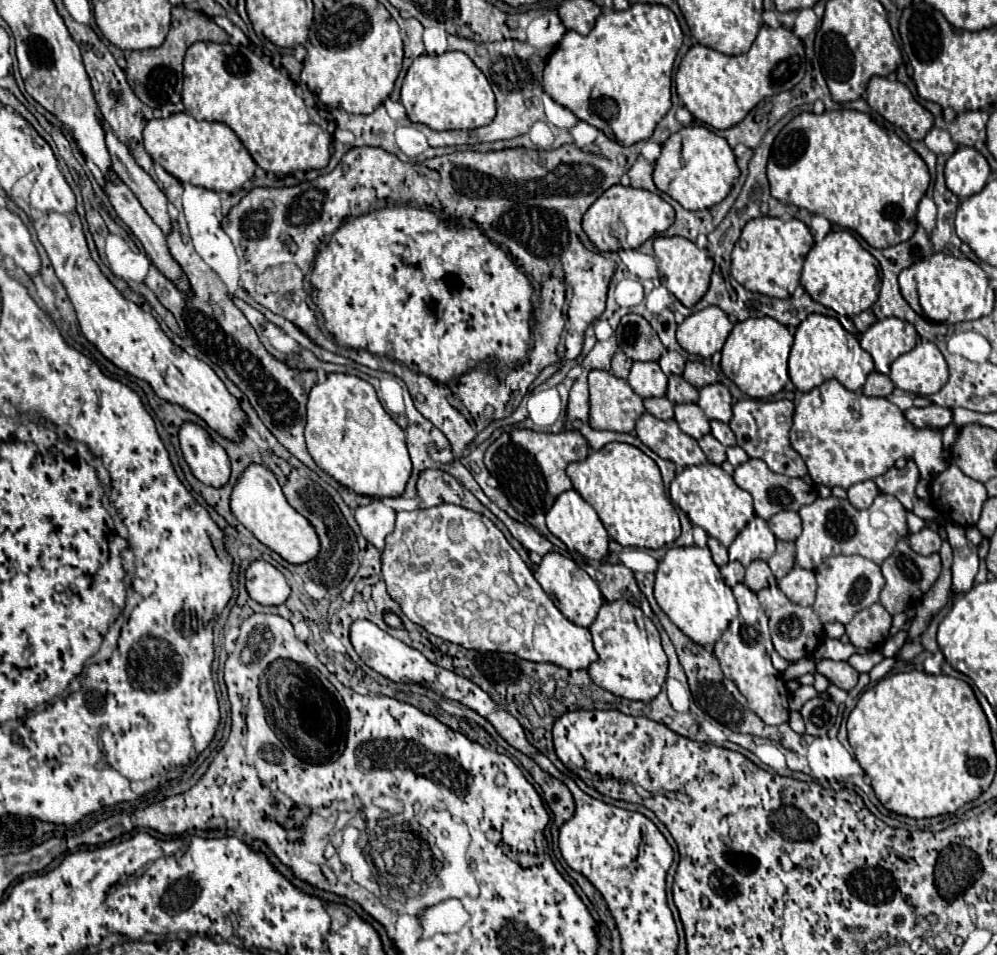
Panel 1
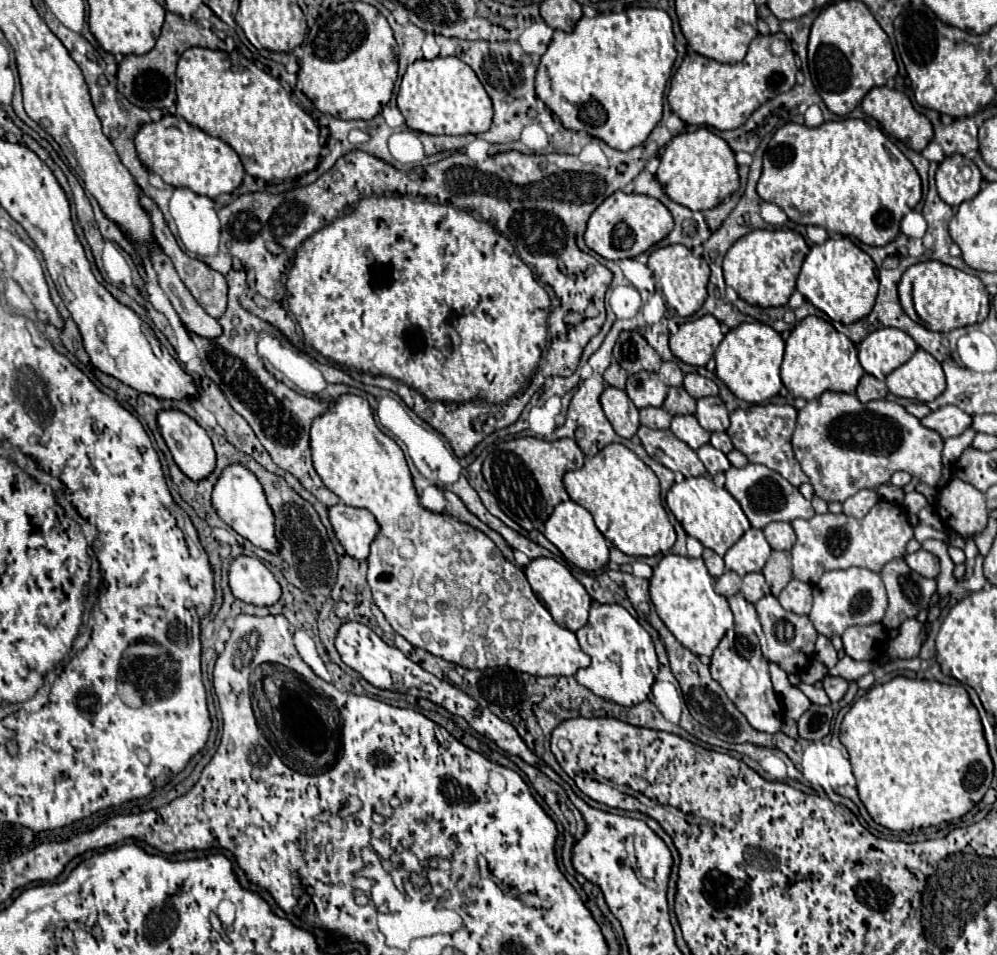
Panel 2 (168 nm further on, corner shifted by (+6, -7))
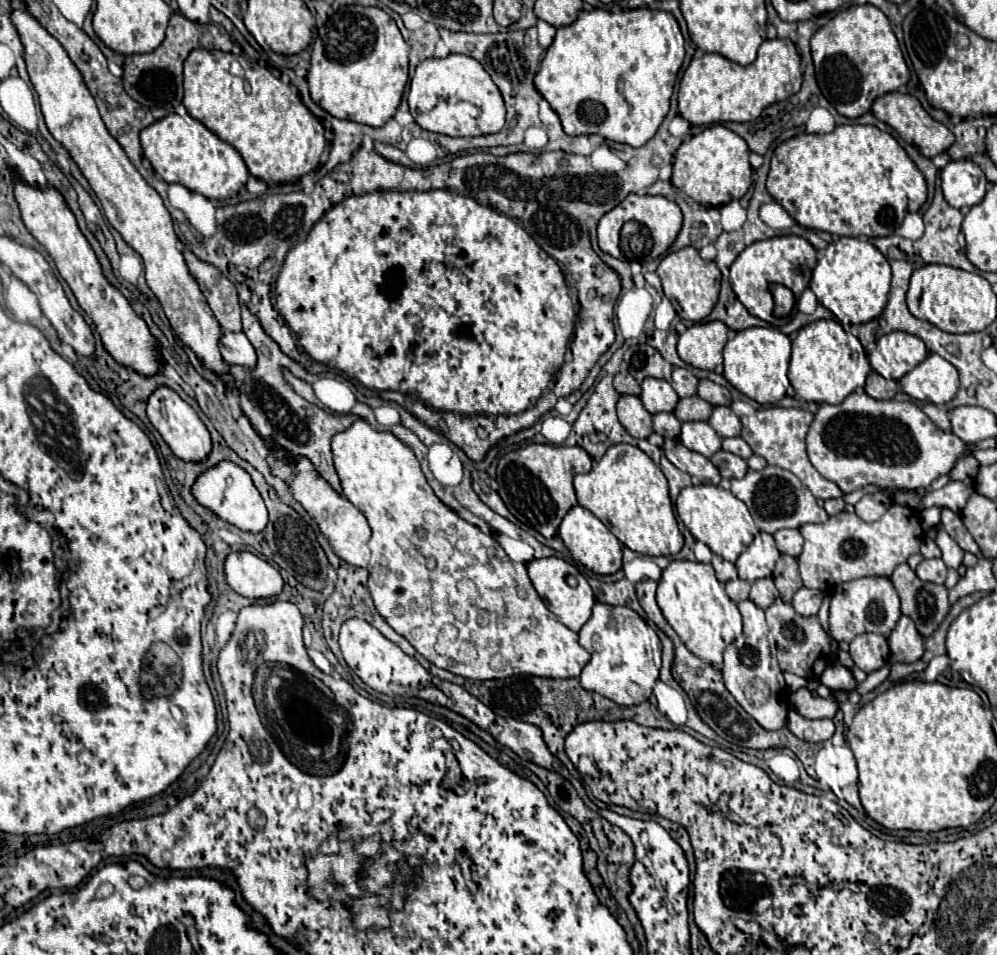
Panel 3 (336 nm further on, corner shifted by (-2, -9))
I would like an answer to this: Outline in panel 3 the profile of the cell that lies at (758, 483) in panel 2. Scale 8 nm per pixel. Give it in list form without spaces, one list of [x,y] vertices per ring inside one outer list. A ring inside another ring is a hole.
[[[767,466],[761,472],[749,470],[745,474],[745,478],[731,480],[731,492],[739,500],[745,502],[757,528],[763,532],[769,532],[769,534],[775,534],[781,528],[799,528],[807,522],[821,524],[829,518],[827,512],[823,510],[823,506],[819,506],[817,500],[813,498],[809,488],[805,488],[805,484],[795,474],[791,474],[789,470],[783,470],[779,466]]]

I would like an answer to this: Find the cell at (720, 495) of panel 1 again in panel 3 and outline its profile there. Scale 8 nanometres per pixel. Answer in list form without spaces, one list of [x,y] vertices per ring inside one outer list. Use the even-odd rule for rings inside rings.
[[[699,484],[683,488],[675,501],[675,509],[678,518],[683,520],[695,540],[707,544],[713,554],[719,554],[729,562],[739,558],[739,554],[751,544],[753,534],[757,532],[747,506],[721,486]]]

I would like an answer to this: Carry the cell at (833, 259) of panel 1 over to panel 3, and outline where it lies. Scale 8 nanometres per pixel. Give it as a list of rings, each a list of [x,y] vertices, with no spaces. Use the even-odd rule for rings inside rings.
[[[835,238],[817,260],[817,266],[811,276],[809,288],[817,296],[817,300],[831,310],[837,320],[845,324],[863,324],[877,318],[889,294],[891,268],[887,258],[867,240],[861,238]]]

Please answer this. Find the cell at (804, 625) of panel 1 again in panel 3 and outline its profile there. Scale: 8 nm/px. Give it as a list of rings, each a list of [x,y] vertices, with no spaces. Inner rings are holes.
[[[777,598],[767,610],[765,610],[765,616],[767,616],[767,624],[771,628],[771,634],[775,636],[775,642],[777,642],[777,660],[779,660],[779,666],[785,670],[785,672],[791,672],[791,674],[797,674],[801,678],[819,678],[819,674],[823,672],[823,668],[827,666],[829,662],[829,656],[831,656],[831,646],[829,646],[829,636],[825,634],[825,630],[821,628],[819,624],[819,618],[817,616],[799,616],[791,604],[785,604],[781,598]]]

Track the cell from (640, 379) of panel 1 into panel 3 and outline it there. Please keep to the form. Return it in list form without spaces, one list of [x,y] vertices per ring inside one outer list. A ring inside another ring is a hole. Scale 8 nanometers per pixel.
[[[645,378],[643,380],[639,398],[651,414],[673,412],[677,402],[679,402],[679,396],[671,388],[671,384],[667,380],[657,380],[657,378]]]

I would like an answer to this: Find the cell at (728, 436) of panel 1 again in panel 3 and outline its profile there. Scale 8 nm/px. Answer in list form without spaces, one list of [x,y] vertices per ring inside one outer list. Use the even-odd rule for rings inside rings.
[[[735,436],[735,438],[723,438],[723,450],[731,452],[731,454],[737,454],[737,456],[741,456],[745,460],[753,454],[751,448],[749,448],[749,444],[743,438],[739,438],[739,436]]]

